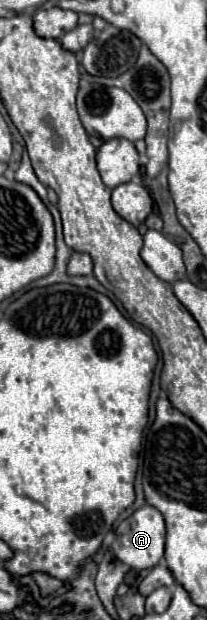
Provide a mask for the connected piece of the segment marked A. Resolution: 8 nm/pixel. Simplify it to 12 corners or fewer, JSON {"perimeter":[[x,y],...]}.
{"perimeter":[[143,505],[119,523],[111,551],[129,567],[163,559],[165,519]]}

